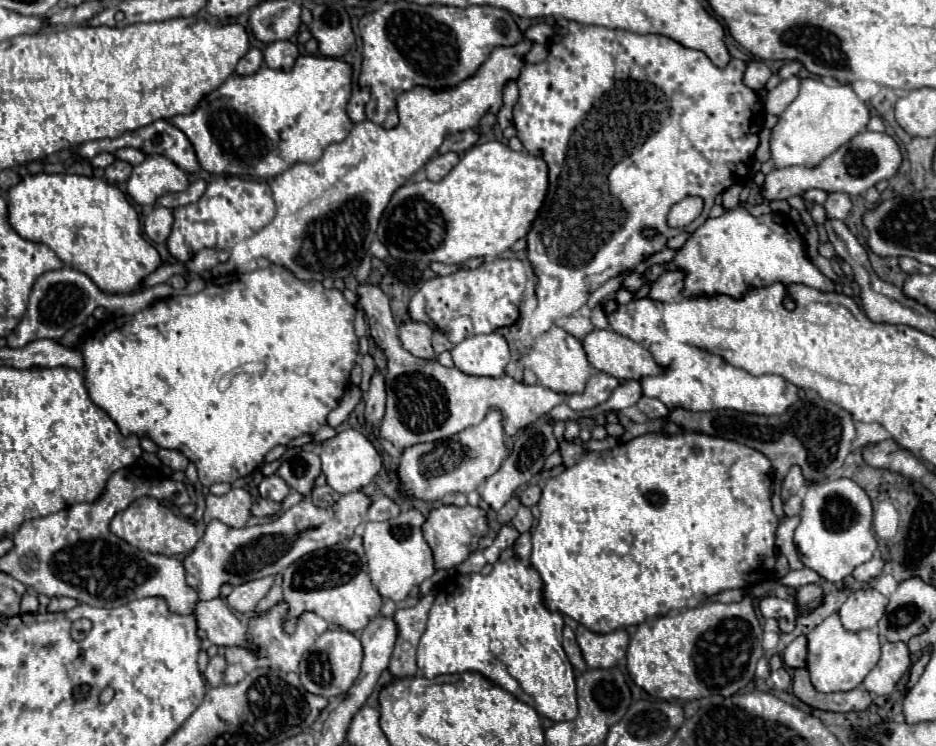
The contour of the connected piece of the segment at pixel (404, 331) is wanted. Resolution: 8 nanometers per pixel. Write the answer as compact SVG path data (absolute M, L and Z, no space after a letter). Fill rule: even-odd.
M407 321L399 327L399 339L403 349L419 359L435 359L435 351L431 347L433 329L427 323L413 323Z

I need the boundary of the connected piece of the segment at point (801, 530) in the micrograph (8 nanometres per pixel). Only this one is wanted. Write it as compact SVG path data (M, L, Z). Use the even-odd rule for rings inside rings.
M841 477L809 485L803 499L801 523L795 529L795 543L803 565L817 571L831 583L839 583L849 577L857 565L869 561L877 551L877 539L871 533L871 511L867 493L851 479Z

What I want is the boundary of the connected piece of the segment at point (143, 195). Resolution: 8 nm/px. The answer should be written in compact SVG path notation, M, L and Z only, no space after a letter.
M151 155L141 165L135 165L127 181L129 197L139 205L155 205L165 193L185 191L189 185L187 173L163 155Z

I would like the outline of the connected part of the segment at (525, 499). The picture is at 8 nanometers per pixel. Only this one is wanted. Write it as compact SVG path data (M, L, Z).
M529 485L519 493L519 499L525 507L533 507L541 497L541 487L539 485Z

